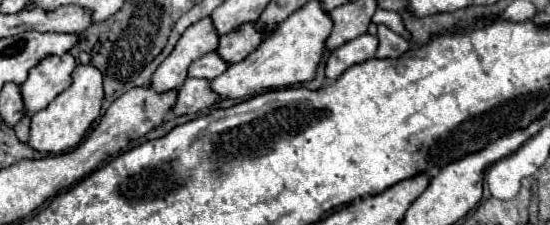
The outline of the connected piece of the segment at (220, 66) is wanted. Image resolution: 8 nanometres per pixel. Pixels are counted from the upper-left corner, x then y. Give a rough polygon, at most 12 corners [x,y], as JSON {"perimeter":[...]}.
{"perimeter":[[216,52],[190,64],[188,76],[214,80],[228,64]]}

